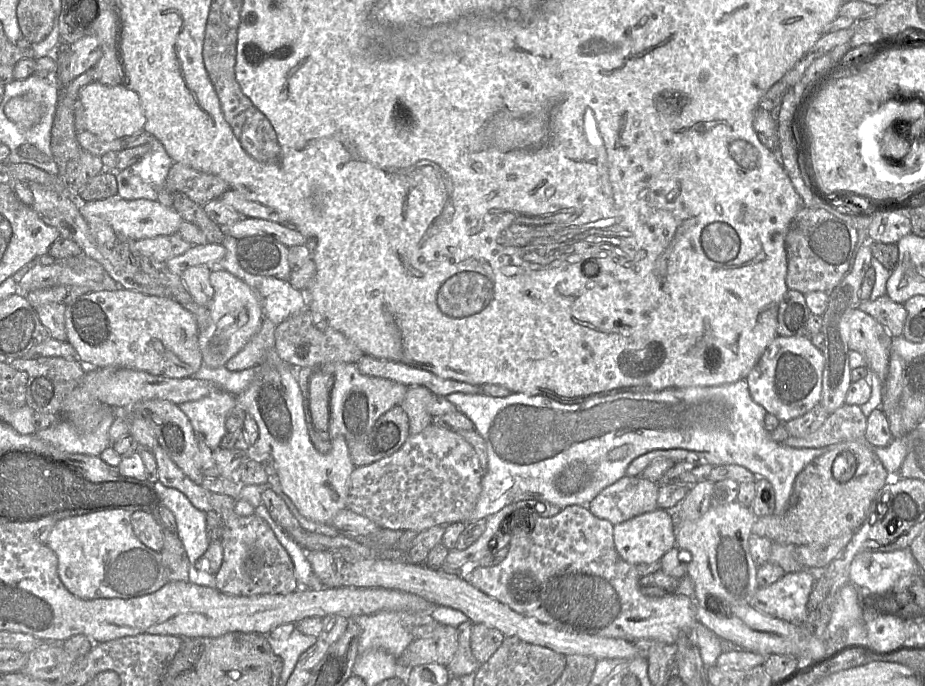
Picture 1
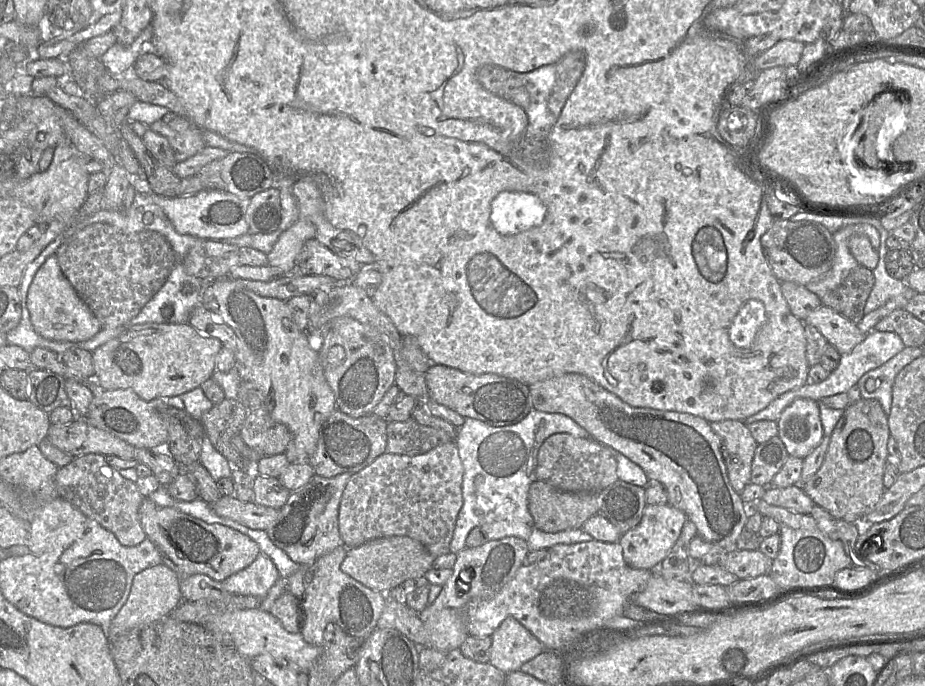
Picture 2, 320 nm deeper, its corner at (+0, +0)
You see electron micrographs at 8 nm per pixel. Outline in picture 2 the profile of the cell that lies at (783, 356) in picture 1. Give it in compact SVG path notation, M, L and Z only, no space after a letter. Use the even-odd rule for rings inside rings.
M811 399L794 400L782 411L776 423L777 435L793 457L805 459L824 437L819 404Z

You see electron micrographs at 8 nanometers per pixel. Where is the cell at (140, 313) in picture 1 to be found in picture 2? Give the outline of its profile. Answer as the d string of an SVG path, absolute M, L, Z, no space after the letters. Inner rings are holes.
M189 323L128 325L122 334L92 352L94 379L102 390L130 389L145 401L180 396L201 387L212 377L215 372L216 358L222 347L219 339L202 334Z

